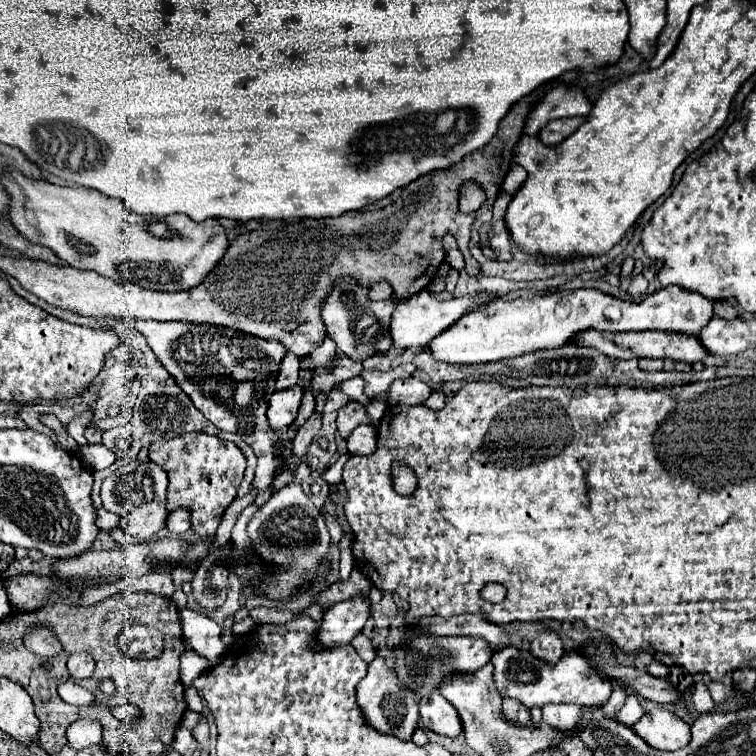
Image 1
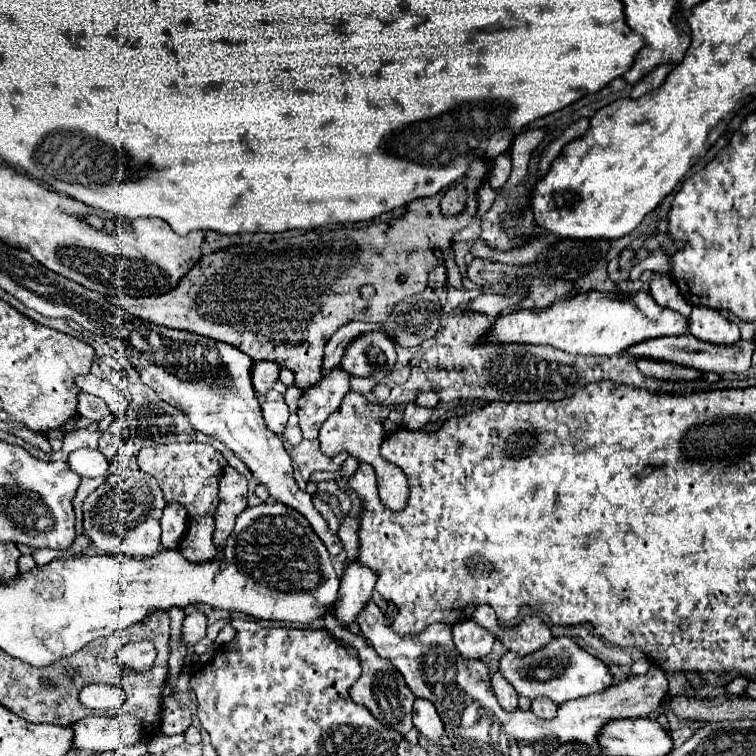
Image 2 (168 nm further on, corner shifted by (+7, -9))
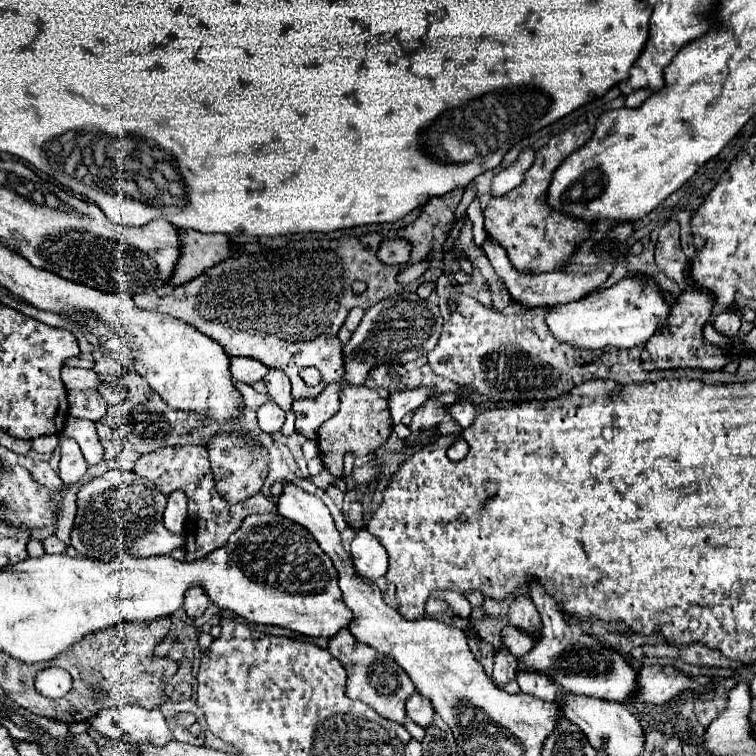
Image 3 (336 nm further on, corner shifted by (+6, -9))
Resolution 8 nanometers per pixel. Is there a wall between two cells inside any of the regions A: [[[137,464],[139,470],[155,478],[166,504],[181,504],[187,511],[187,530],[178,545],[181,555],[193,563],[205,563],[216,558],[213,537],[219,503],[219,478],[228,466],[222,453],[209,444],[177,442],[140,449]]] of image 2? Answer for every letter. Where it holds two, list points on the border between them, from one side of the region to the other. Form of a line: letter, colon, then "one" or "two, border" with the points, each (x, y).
A: one

